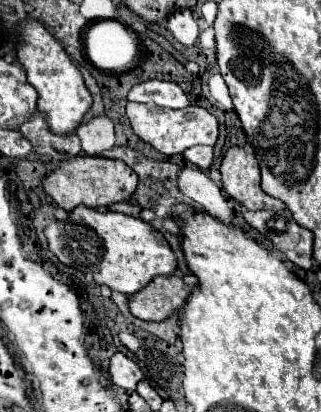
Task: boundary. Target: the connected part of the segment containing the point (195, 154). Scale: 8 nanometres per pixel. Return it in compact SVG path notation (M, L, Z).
M193 146L183 152L183 158L201 170L209 170L213 162L213 148L211 146Z

